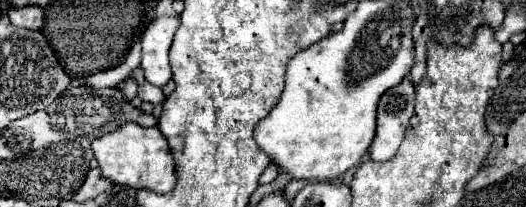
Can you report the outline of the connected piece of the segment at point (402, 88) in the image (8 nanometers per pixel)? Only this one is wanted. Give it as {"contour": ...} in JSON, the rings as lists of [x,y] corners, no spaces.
{"contour":[[[406,78],[380,98],[376,138],[370,144],[368,152],[372,160],[382,162],[390,160],[396,154],[404,138],[408,120],[412,118],[412,110],[414,110],[414,84]]]}

